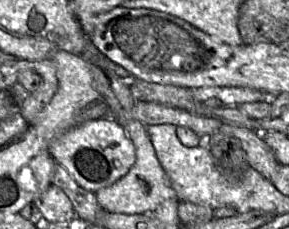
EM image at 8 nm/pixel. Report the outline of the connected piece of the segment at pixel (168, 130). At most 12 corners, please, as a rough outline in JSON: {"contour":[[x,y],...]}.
{"contour":[[169,124],[149,126],[179,202],[219,208],[224,175],[208,145],[184,146]]}

